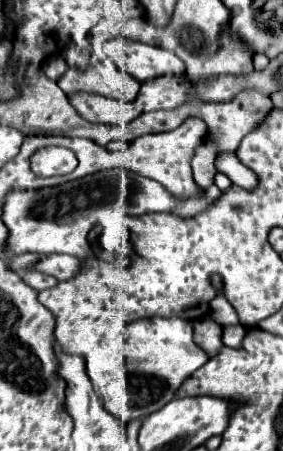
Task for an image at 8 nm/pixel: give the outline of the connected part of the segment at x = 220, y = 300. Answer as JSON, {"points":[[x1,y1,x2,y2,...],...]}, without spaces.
{"points":[[221,290,218,295,209,303,209,315,219,323,219,325,239,325,239,317,235,309,227,303]]}

